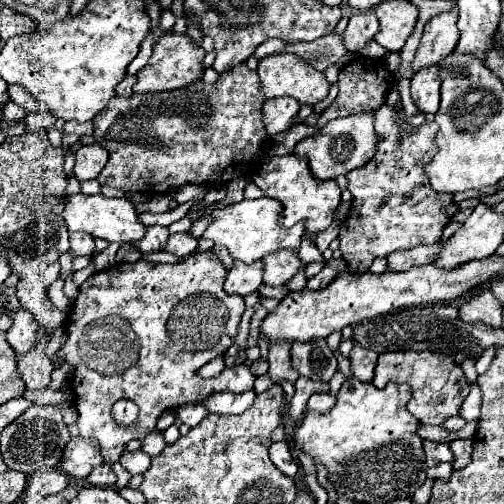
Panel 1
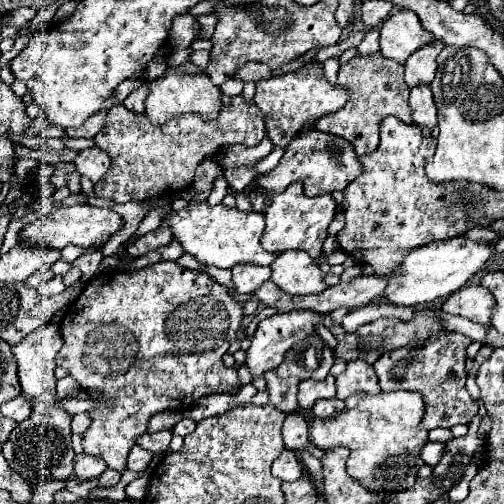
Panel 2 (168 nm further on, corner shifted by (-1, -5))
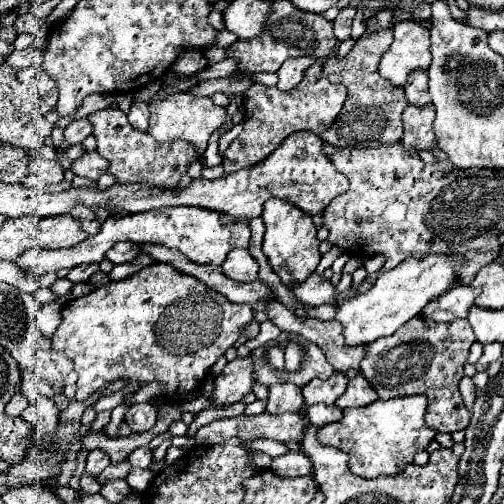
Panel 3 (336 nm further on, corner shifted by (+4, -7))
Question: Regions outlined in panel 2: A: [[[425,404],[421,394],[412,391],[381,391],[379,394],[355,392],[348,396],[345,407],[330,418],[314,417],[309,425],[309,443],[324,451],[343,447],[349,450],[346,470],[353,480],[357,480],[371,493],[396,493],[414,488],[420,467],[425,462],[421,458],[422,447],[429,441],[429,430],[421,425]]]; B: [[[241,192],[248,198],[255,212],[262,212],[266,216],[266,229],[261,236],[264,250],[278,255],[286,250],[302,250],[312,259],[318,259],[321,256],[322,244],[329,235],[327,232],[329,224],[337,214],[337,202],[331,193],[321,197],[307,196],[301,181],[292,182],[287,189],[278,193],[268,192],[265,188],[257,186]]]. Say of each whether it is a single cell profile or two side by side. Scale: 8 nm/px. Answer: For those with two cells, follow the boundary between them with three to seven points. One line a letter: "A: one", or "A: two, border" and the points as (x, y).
A: one
B: one

